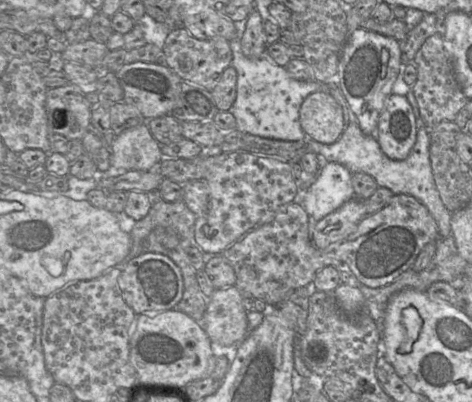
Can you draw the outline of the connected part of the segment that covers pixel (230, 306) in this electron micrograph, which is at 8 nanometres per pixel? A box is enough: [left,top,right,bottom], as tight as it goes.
[205,286,249,348]

